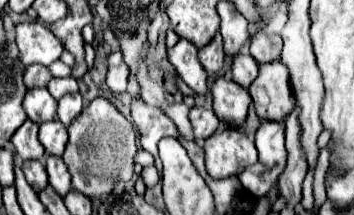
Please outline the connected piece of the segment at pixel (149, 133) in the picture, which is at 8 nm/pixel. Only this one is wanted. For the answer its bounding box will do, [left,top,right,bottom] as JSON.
[132,97,180,171]

